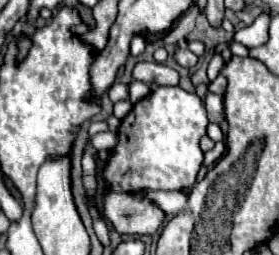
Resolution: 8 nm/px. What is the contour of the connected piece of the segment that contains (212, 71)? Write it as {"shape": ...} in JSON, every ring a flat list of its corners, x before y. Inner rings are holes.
{"shape":[[213,55,208,69,207,69,207,76,209,79,209,82,212,82,215,80,215,78,219,75,220,70,223,66,223,58,221,55]]}

